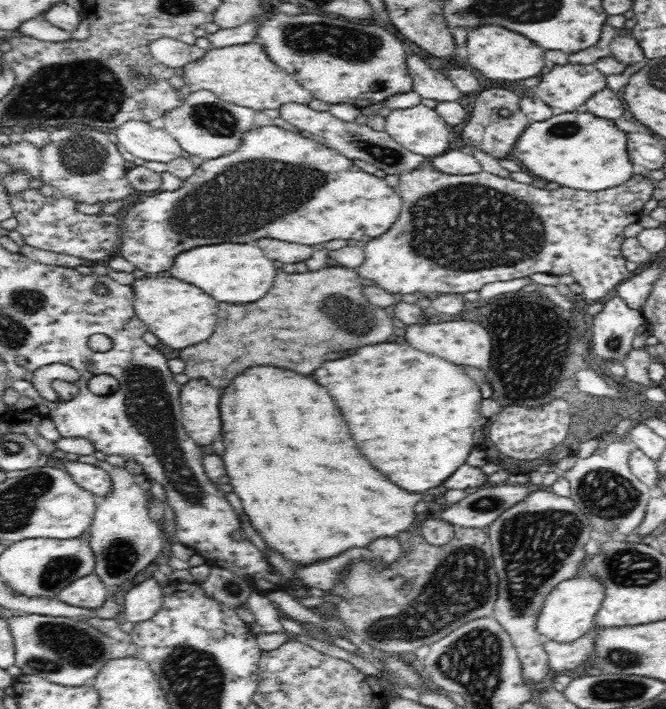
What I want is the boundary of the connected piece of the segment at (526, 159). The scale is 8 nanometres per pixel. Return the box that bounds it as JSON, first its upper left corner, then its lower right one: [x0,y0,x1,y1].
[512,110,635,191]

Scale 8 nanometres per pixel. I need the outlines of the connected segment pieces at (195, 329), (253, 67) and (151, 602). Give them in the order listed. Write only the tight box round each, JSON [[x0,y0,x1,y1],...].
[[132,275,219,350],[182,42,313,111],[121,577,164,623]]

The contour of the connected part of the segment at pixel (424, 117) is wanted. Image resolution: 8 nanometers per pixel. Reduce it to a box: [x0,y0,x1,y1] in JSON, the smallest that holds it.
[384,103,450,157]

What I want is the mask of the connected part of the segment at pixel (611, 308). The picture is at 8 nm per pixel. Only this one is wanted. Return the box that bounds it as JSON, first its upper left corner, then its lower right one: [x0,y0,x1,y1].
[593,293,645,359]

